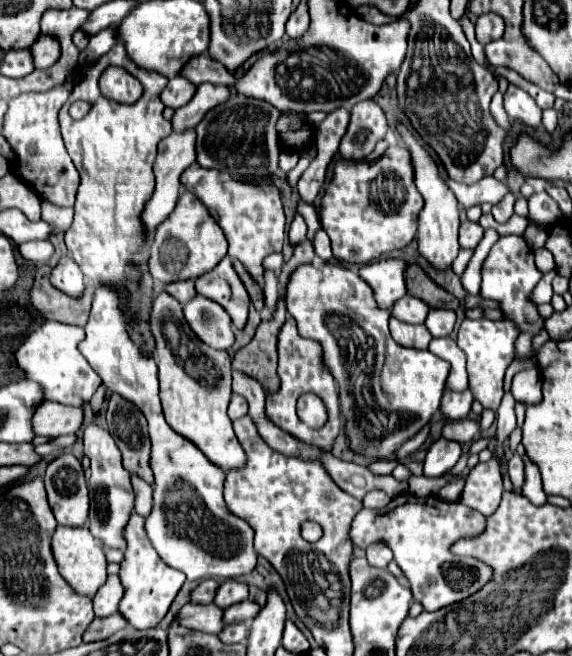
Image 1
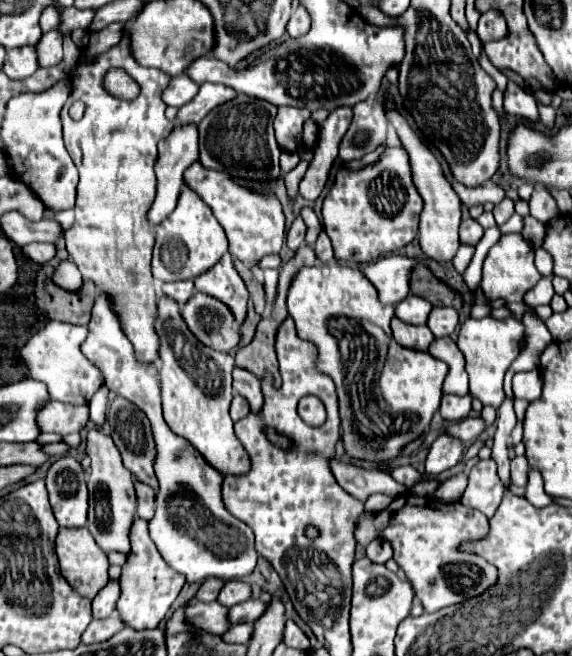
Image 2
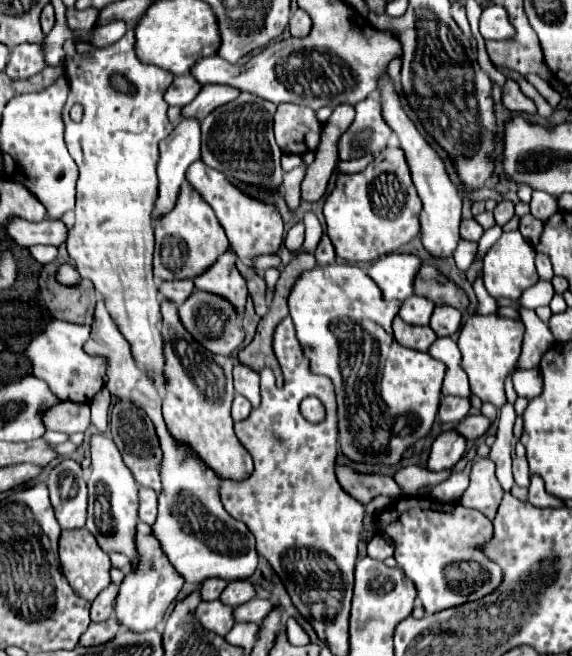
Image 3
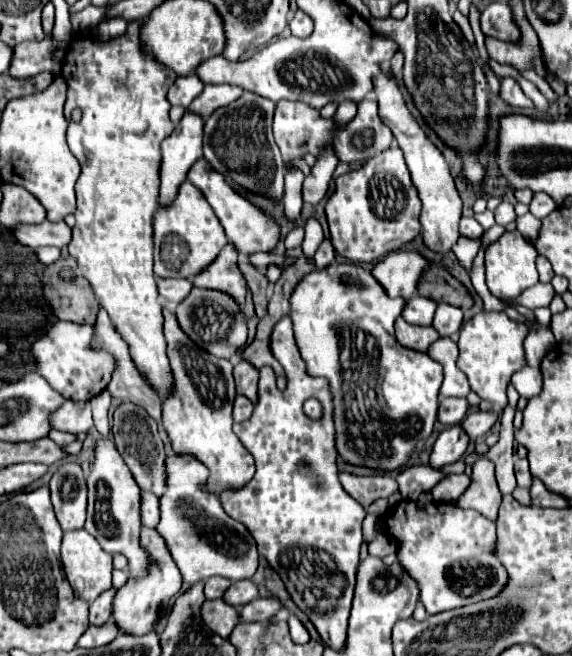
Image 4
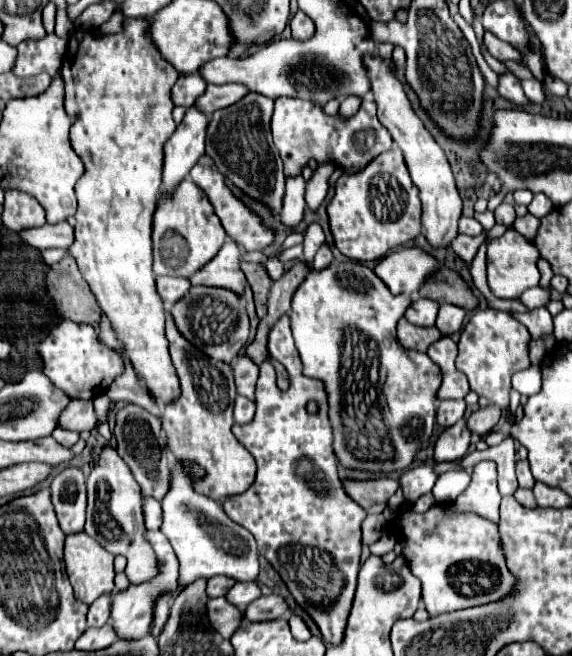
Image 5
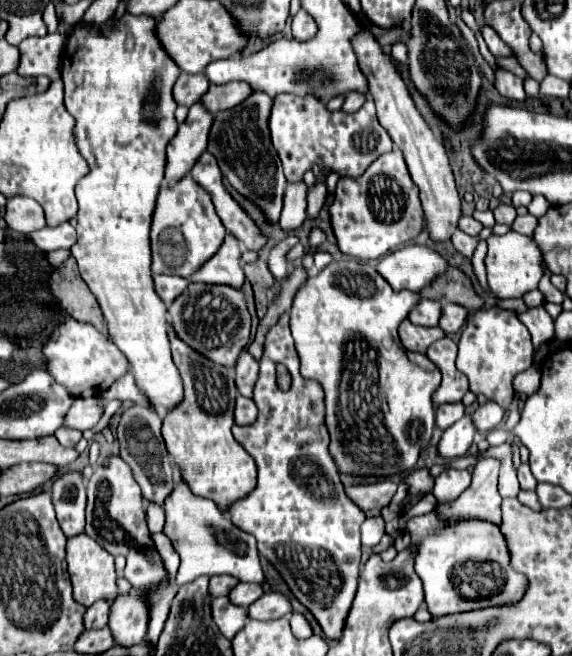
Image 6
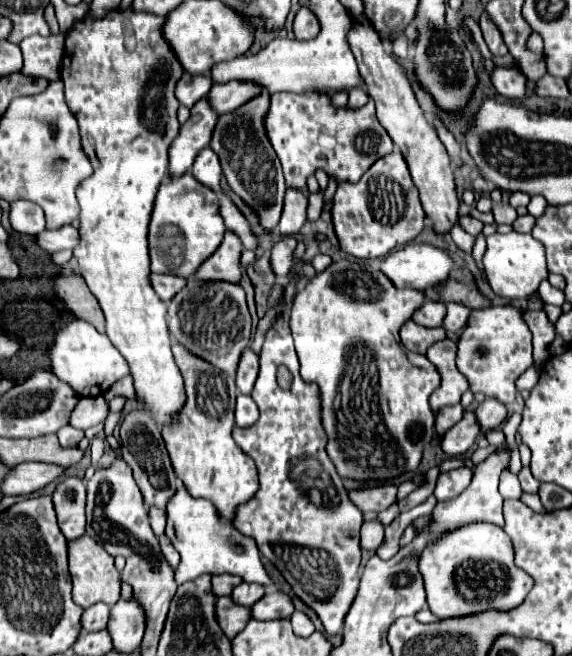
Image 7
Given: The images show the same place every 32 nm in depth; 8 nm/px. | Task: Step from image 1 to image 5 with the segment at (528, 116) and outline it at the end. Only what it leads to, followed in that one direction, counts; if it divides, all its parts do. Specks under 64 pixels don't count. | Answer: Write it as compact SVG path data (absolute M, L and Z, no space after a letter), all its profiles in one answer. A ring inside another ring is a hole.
M504 74L500 76L500 84L498 84L498 92L502 98L506 98L508 102L516 104L516 106L530 106L530 100L524 96L520 80L512 74Z

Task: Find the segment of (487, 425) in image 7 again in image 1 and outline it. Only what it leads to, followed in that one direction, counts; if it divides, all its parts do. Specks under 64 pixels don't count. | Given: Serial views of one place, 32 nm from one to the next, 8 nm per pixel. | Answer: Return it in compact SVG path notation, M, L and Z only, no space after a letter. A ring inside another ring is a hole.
M456 420L452 424L444 424L440 436L446 438L446 440L454 440L458 444L466 444L466 442L476 440L478 432L480 432L478 422L474 422L474 420Z

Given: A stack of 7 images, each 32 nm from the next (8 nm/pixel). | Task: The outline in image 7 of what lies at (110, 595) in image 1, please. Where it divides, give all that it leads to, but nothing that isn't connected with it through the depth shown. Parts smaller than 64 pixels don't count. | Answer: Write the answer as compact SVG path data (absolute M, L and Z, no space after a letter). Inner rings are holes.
M98 602L98 604L92 604L90 608L86 608L82 614L82 632L104 630L106 622L108 622L108 614L110 614L110 606L104 602Z

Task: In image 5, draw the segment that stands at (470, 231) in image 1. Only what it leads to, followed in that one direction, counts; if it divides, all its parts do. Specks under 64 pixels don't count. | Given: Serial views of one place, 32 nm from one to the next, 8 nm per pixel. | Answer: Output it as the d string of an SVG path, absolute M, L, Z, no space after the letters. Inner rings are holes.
M466 216L460 218L460 234L466 234L466 236L480 236L482 230L484 230L484 228L480 226L478 220L466 218Z

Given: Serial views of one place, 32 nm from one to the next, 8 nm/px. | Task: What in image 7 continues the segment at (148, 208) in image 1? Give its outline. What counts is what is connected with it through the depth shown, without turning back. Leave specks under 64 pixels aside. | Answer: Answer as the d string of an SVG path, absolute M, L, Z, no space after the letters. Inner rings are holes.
M206 100L196 102L190 108L188 122L180 126L178 136L168 148L168 158L170 158L168 176L178 178L192 168L196 156L208 146L214 126L216 126L216 114L208 108L208 102Z

